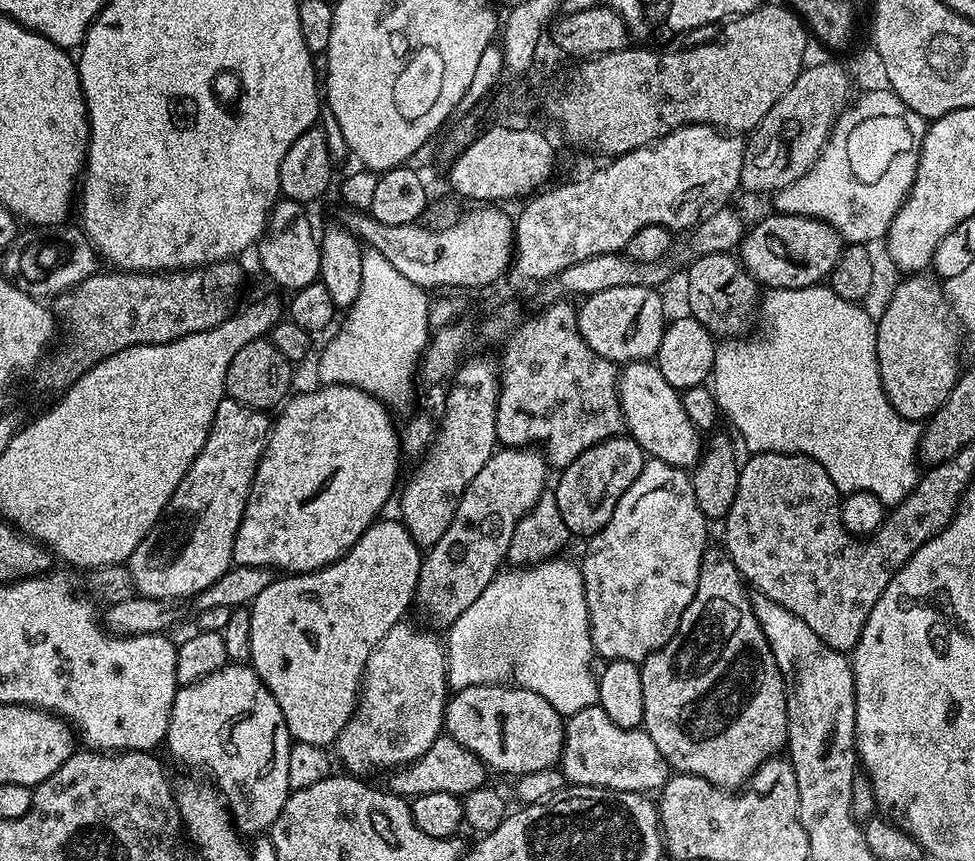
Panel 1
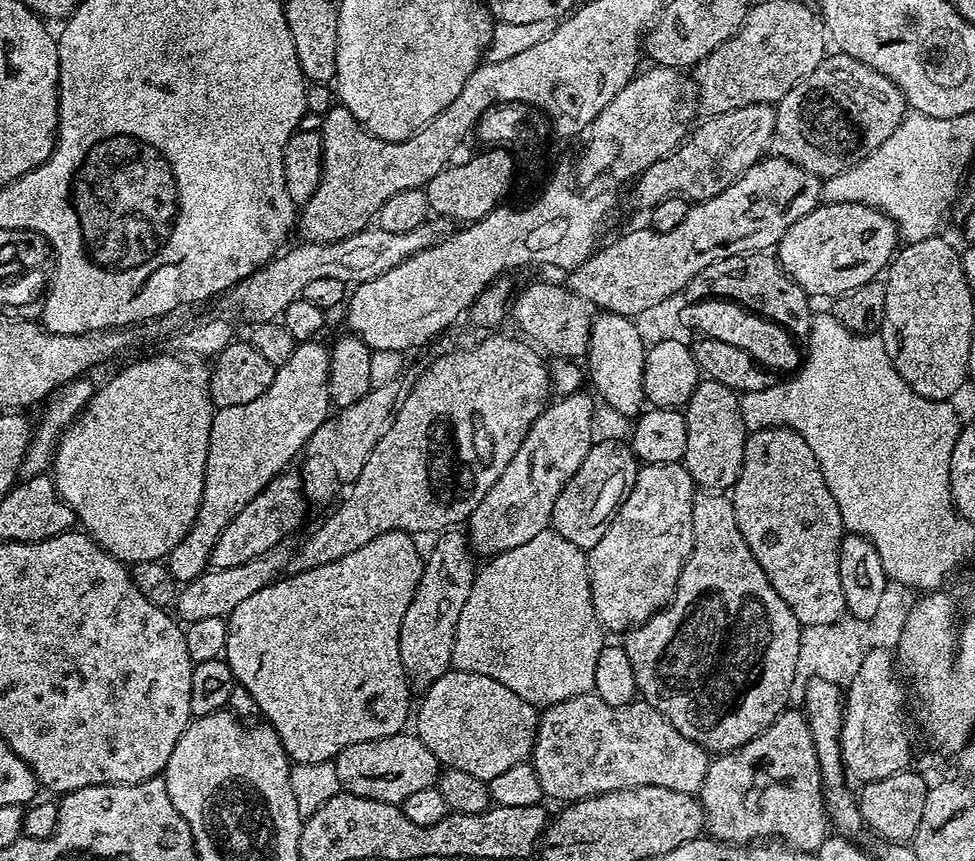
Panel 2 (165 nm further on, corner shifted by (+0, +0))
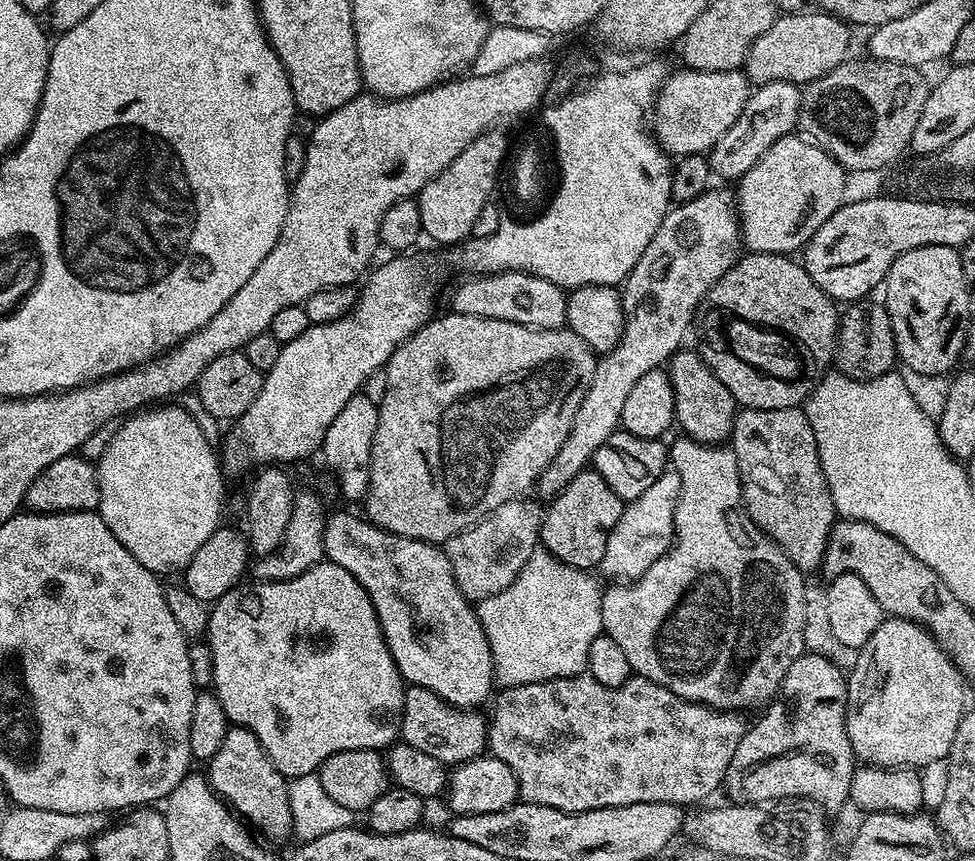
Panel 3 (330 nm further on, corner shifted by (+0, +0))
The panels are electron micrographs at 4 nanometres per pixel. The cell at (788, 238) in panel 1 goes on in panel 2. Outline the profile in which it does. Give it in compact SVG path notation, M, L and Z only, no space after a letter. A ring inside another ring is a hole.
M821 202L786 230L778 245L778 259L785 274L809 297L835 298L877 279L898 251L896 240L895 222L879 208L854 202Z

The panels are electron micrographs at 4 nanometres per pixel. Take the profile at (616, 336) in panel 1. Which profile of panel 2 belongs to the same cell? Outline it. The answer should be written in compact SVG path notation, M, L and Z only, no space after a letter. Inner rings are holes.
M563 283L532 284L521 292L519 289L510 308L511 319L516 319L517 326L525 332L523 335L539 345L545 353L553 352L556 358L580 358L587 353L597 312L598 309L589 300L572 292Z

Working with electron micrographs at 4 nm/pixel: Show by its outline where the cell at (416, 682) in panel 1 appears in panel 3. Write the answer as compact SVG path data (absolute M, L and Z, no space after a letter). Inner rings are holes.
M528 499L508 500L502 506L490 510L490 514L486 514L478 523L471 524L466 530L462 530L444 541L442 545L444 553L454 570L454 578L467 600L479 602L498 594L504 588L510 586L518 578L519 571L525 566L527 559L537 550L538 545L541 543L542 508L541 506L539 508L534 501Z

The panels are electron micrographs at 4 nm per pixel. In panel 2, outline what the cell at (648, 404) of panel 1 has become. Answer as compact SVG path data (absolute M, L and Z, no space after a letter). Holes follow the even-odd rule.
M613 312L597 315L592 324L588 343L586 372L590 384L600 391L600 396L620 416L639 417L646 404L644 394L645 337L640 334L635 319Z

